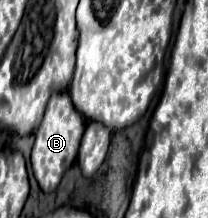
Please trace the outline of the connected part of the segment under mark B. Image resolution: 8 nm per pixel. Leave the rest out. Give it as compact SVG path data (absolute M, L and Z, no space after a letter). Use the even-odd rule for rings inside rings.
M58 92L56 96L52 96L52 100L48 102L44 120L42 120L40 128L36 130L36 142L32 148L32 170L34 170L34 176L36 176L42 192L46 192L46 194L54 192L58 188L64 172L74 164L84 128L86 128L86 120L84 120L84 116L80 116L80 112L76 112L68 92Z

